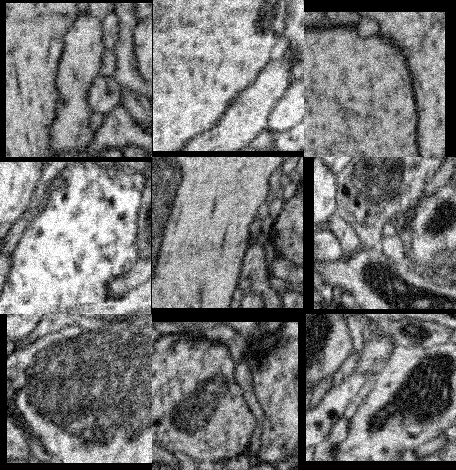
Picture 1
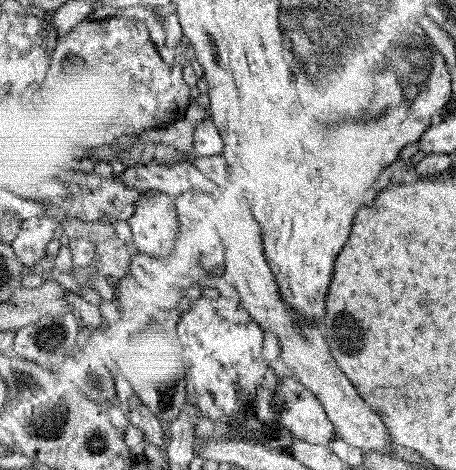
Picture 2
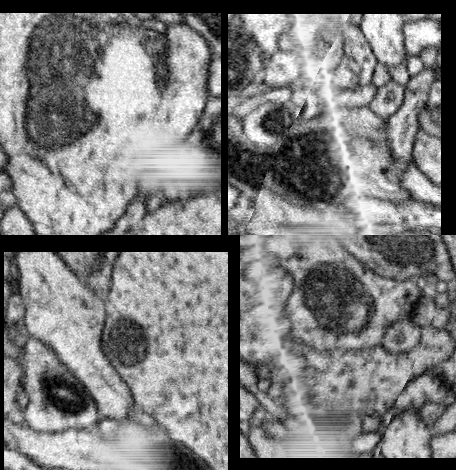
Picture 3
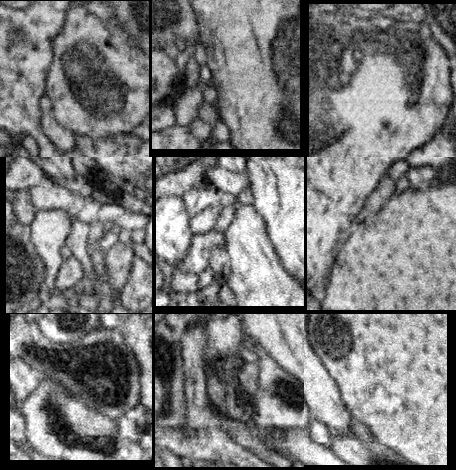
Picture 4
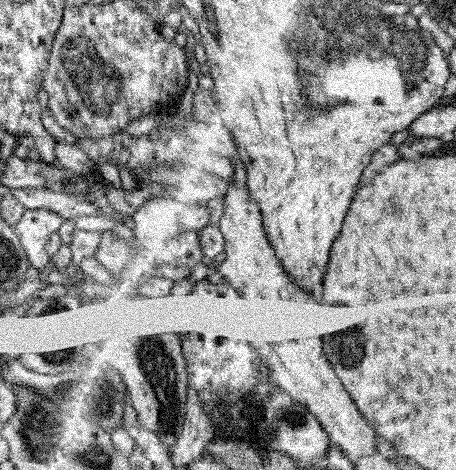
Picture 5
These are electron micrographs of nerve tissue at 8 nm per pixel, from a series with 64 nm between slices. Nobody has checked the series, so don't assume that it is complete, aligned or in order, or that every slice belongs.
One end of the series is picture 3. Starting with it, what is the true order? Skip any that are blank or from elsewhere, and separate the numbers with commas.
3, 4, 5, 2, 1

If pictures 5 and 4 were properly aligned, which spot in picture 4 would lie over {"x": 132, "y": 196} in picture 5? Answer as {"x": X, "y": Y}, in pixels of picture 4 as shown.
{"x": 141, "y": 195}

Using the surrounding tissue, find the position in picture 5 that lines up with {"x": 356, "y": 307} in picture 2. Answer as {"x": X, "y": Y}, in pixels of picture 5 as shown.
{"x": 353, "y": 298}

